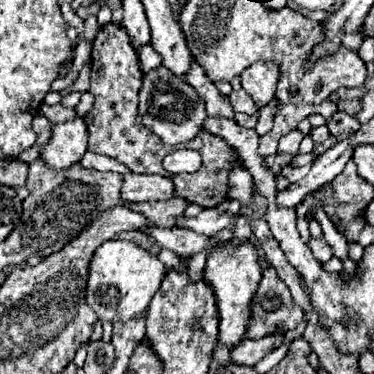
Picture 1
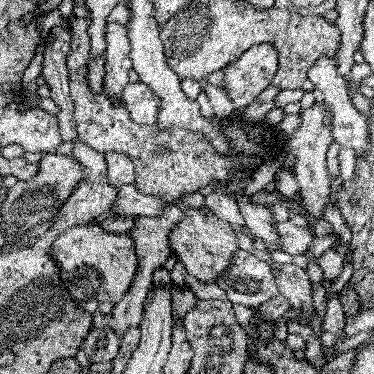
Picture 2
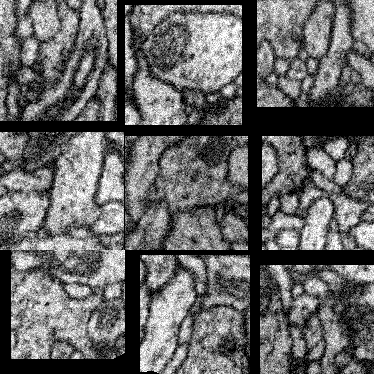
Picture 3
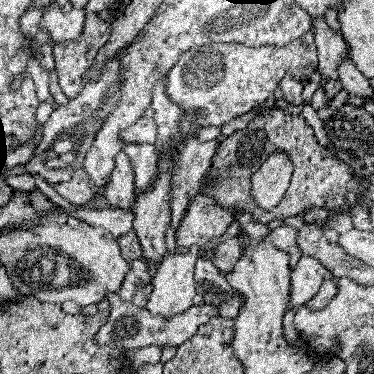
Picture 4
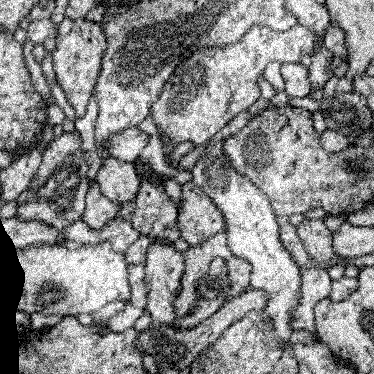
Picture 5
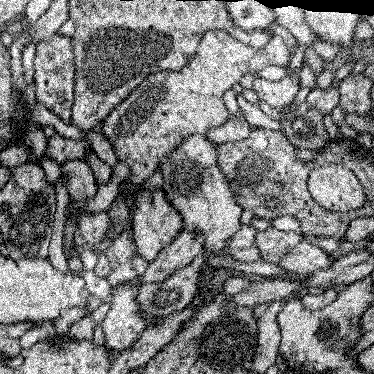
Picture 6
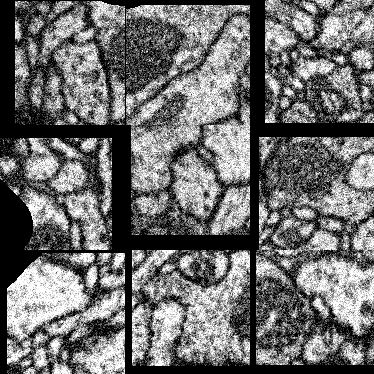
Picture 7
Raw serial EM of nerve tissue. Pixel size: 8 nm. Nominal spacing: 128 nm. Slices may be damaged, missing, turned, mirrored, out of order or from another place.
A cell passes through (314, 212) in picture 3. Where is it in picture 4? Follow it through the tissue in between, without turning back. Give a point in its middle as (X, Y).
(308, 276)

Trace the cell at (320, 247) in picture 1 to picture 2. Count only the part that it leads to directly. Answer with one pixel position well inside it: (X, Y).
(297, 241)

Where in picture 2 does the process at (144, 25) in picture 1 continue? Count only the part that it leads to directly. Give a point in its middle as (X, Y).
(117, 56)

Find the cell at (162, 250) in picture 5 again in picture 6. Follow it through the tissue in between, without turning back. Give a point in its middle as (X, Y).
(124, 326)

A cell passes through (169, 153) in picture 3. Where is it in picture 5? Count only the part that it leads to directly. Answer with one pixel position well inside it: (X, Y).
(280, 152)

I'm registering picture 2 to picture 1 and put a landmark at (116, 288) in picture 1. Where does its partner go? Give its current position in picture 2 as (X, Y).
(107, 273)

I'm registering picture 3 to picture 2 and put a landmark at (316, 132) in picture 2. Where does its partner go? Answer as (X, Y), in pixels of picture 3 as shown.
(320, 144)

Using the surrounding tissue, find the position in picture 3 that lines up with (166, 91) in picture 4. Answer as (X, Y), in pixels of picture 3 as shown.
(129, 81)

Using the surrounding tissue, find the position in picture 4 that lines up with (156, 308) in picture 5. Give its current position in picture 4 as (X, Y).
(141, 295)

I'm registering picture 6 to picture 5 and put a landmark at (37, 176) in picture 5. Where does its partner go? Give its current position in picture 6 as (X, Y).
(17, 180)

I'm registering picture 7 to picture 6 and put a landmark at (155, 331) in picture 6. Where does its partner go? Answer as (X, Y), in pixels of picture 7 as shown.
(206, 303)

